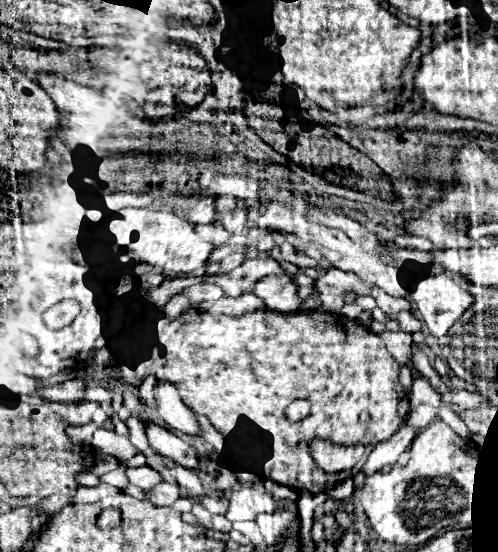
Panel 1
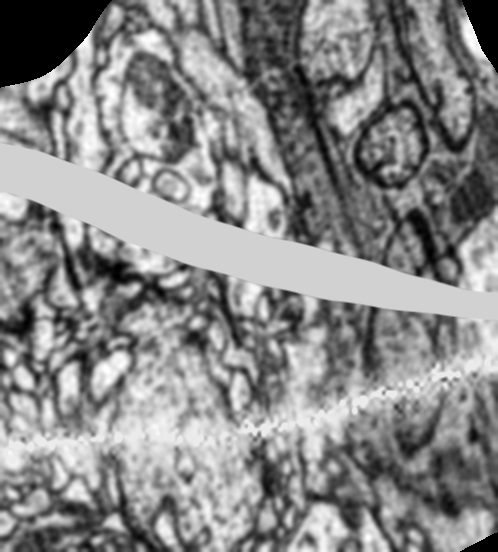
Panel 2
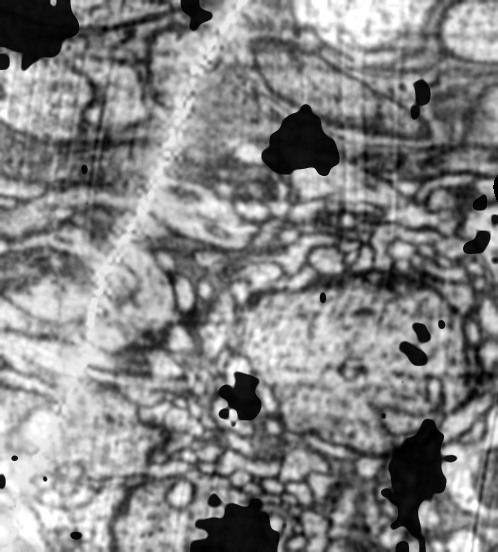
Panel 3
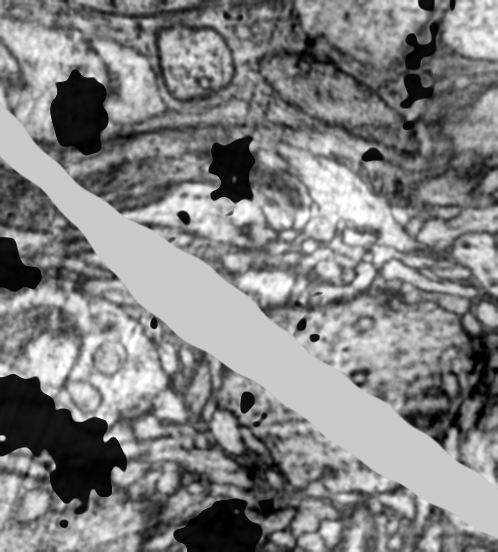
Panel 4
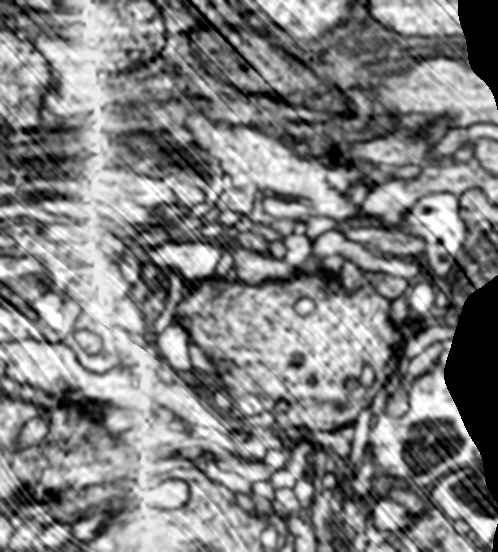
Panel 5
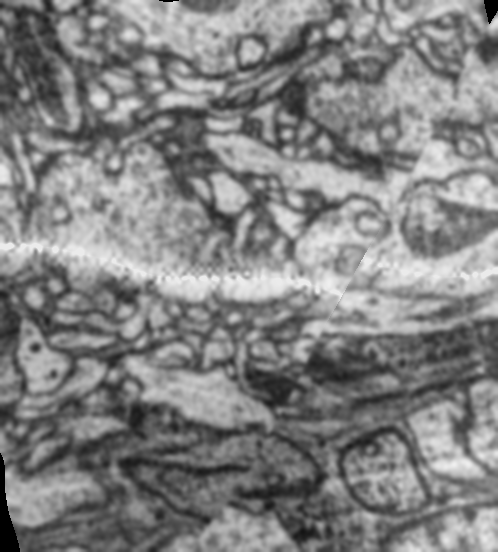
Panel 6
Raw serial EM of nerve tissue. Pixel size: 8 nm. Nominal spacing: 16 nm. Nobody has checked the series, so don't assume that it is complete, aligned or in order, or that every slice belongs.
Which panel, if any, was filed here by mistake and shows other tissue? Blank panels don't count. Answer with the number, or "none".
none

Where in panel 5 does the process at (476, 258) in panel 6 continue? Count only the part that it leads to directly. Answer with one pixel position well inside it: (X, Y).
(15, 296)

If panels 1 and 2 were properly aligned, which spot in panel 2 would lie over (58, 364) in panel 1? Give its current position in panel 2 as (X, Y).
(108, 252)

